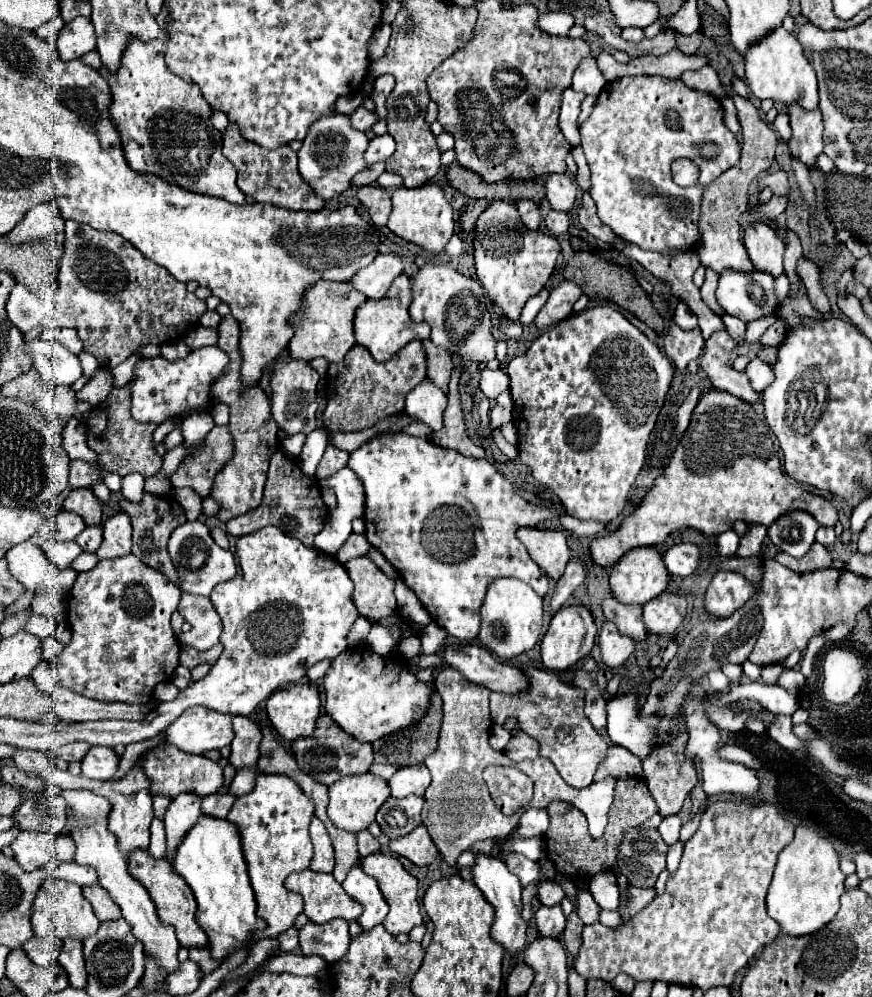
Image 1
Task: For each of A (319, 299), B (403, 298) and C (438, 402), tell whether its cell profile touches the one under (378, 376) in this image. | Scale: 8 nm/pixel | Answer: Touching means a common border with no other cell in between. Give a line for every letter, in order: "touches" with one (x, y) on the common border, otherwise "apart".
A: touches (344, 356)
B: touches (388, 358)
C: touches (411, 390)

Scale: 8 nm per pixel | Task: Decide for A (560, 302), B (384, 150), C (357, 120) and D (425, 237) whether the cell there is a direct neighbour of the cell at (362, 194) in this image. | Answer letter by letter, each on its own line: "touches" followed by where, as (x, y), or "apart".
A: apart
B: apart
C: apart
D: touches (390, 208)

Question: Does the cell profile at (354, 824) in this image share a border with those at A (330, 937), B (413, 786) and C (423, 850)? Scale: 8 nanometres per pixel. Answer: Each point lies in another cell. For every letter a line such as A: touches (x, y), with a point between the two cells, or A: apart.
A: apart
B: touches (389, 787)
C: apart

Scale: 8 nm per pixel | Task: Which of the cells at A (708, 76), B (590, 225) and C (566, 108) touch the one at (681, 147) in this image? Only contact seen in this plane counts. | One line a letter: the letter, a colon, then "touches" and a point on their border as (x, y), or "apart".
A: touches (699, 90)
B: touches (599, 217)
C: touches (579, 135)

